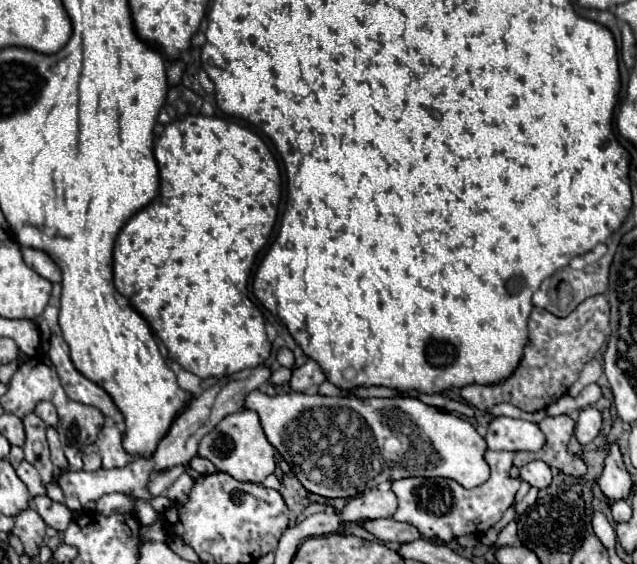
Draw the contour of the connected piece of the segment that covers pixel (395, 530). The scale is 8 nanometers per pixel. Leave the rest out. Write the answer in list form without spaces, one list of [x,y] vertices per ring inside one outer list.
[[[368,519],[362,523],[362,527],[384,543],[410,543],[420,539],[416,527],[408,523],[398,523],[394,519]]]

